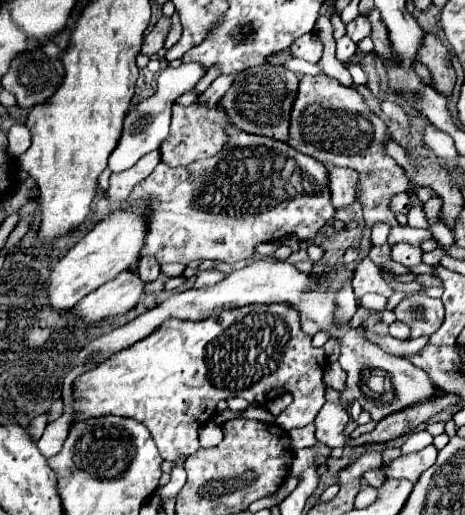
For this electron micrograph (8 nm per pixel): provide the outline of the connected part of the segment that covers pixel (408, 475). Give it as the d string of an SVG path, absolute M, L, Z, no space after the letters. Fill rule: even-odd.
M430 445L430 447L426 447L426 449L418 451L418 453L410 453L410 455L398 457L396 461L390 463L390 467L384 467L382 471L388 477L408 479L408 481L416 483L420 479L420 475L434 465L436 455L438 455L438 451L434 449L434 445Z

